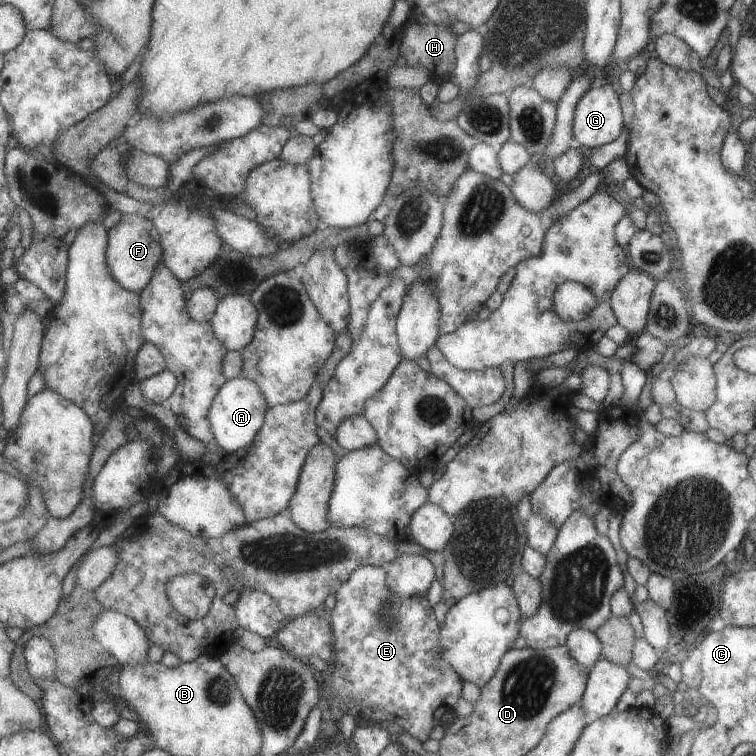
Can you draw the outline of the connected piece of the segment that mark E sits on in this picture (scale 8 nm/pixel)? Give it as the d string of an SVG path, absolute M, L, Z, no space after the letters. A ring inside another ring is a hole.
M371 565L360 566L353 573L353 576L338 590L335 596L337 601L332 609L330 622L331 626L334 627L335 654L329 683L331 689L327 696L333 700L336 708L339 708L343 714L350 714L355 720L366 718L373 723L379 723L382 719L390 720L391 722L395 722L404 731L409 730L413 734L413 737L421 738L421 742L429 740L431 738L431 732L441 724L441 711L448 708L454 709L458 705L461 692L463 692L464 682L457 671L452 673L448 669L448 665L444 665L444 663L439 664L438 644L442 640L442 627L437 624L437 616L435 616L433 606L429 604L429 598L427 598L426 594L411 598L400 597L392 593L391 587L388 585L388 571L384 570L383 567L374 567Z

